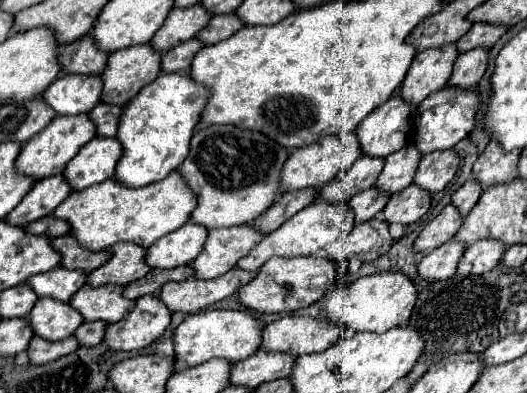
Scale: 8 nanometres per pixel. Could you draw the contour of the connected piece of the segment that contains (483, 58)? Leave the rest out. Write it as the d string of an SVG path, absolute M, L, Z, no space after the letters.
M476 47L456 59L450 83L458 87L476 87L488 67L488 47Z

